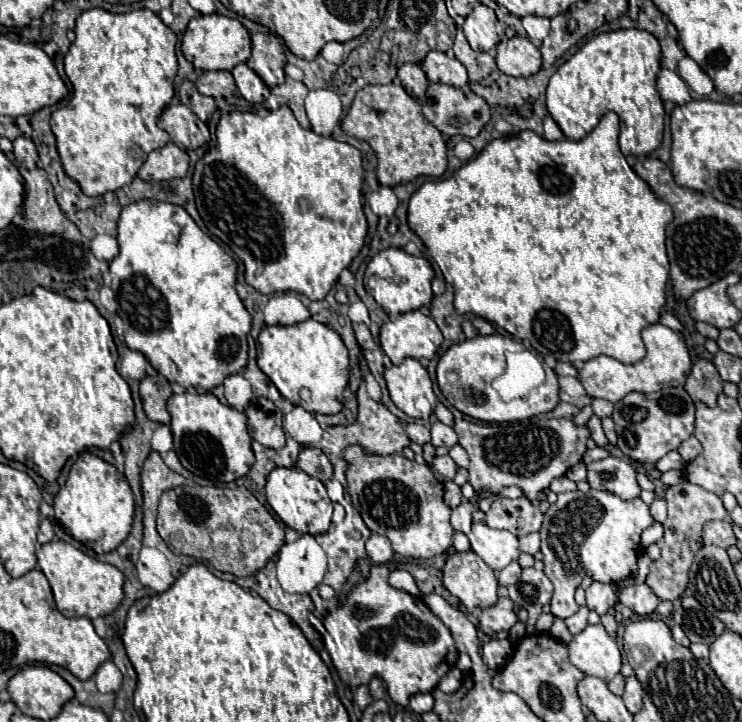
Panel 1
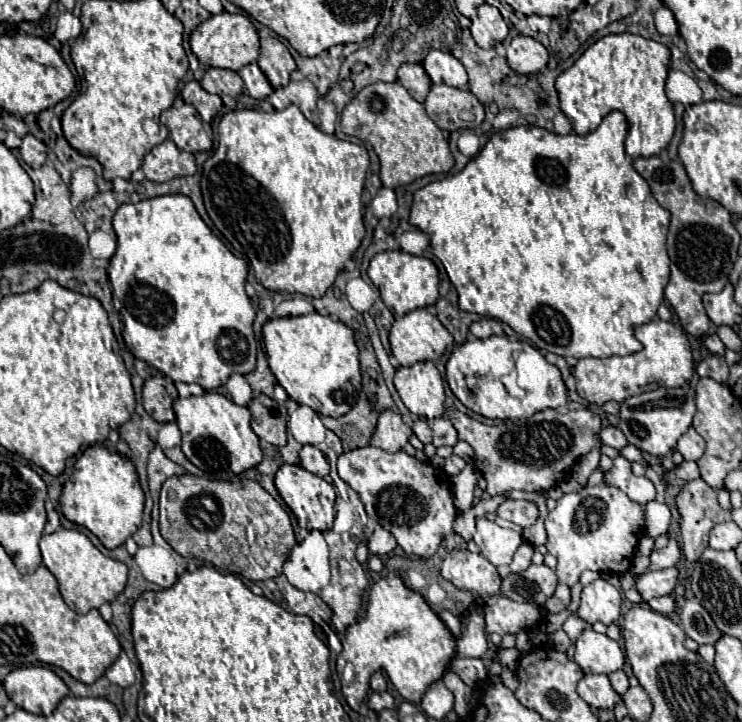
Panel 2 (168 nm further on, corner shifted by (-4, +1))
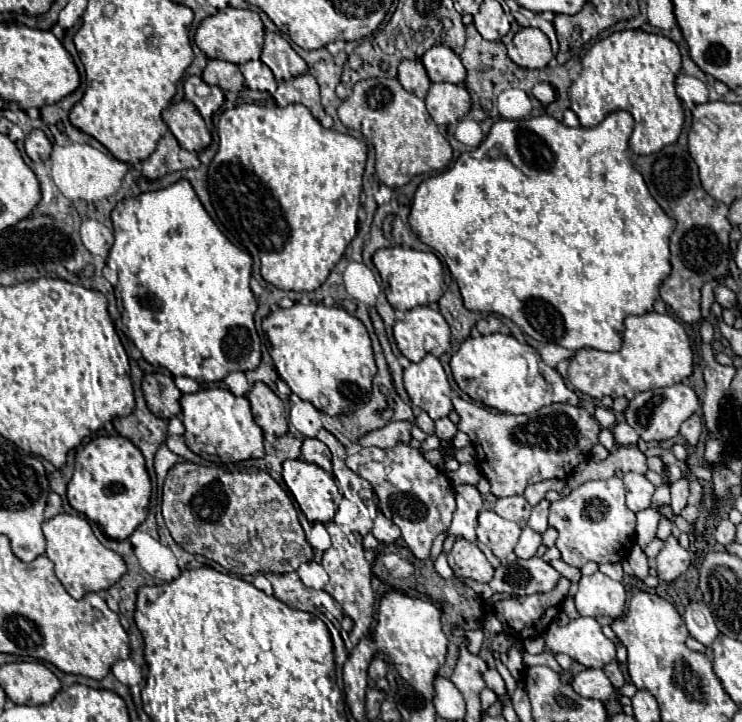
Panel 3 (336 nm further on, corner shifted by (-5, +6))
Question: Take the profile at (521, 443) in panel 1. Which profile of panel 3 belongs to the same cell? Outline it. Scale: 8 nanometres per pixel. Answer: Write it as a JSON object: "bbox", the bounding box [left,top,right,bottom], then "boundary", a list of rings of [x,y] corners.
{"bbox":[453,395,601,497],"boundary":[[[453,395],[453,407],[459,413],[459,431],[467,433],[471,437],[471,443],[477,451],[477,461],[483,471],[483,475],[491,483],[491,493],[495,497],[509,497],[509,495],[523,495],[527,485],[547,481],[547,479],[567,479],[571,471],[581,463],[587,461],[591,455],[591,447],[597,443],[597,435],[601,431],[599,423],[583,409],[567,403],[553,403],[547,407],[541,407],[535,413],[529,415],[509,415],[499,411],[487,411],[485,407],[475,405],[473,401]]]}

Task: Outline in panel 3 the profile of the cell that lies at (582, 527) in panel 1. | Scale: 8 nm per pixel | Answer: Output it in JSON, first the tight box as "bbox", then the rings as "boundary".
{"bbox":[549,477,635,567],"boundary":[[[619,477],[607,481],[587,481],[573,489],[569,497],[551,503],[549,525],[559,531],[557,549],[563,561],[573,567],[583,567],[587,561],[615,563],[623,561],[635,539],[635,513],[625,505],[625,485]]]}

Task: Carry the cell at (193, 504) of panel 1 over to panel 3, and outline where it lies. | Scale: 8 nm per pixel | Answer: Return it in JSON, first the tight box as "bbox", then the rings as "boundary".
{"bbox":[161,463,313,575],"boundary":[[[177,463],[165,479],[161,509],[171,537],[187,553],[199,553],[237,575],[289,573],[313,559],[291,497],[267,471],[233,475],[223,467]]]}

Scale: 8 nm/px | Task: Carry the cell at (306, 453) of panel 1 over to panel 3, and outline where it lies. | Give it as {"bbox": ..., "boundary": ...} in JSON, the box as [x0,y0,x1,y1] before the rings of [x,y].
{"bbox":[301,439,331,473],"boundary":[[[305,439],[303,447],[301,447],[301,455],[305,461],[315,463],[321,469],[325,469],[327,473],[331,473],[331,451],[319,439]]]}

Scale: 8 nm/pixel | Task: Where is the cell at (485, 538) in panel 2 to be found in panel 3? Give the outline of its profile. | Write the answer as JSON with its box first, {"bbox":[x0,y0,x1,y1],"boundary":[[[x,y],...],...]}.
{"bbox":[476,511,521,559],"boundary":[[[481,511],[476,528],[477,540],[485,543],[497,559],[505,559],[513,553],[521,527],[515,521],[499,517],[495,511]]]}

